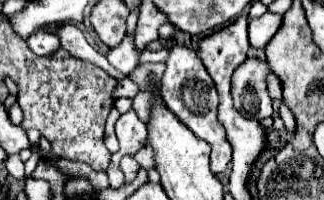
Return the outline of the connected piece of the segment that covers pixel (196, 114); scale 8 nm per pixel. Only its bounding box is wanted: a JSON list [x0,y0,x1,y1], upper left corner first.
[159,46,231,174]

